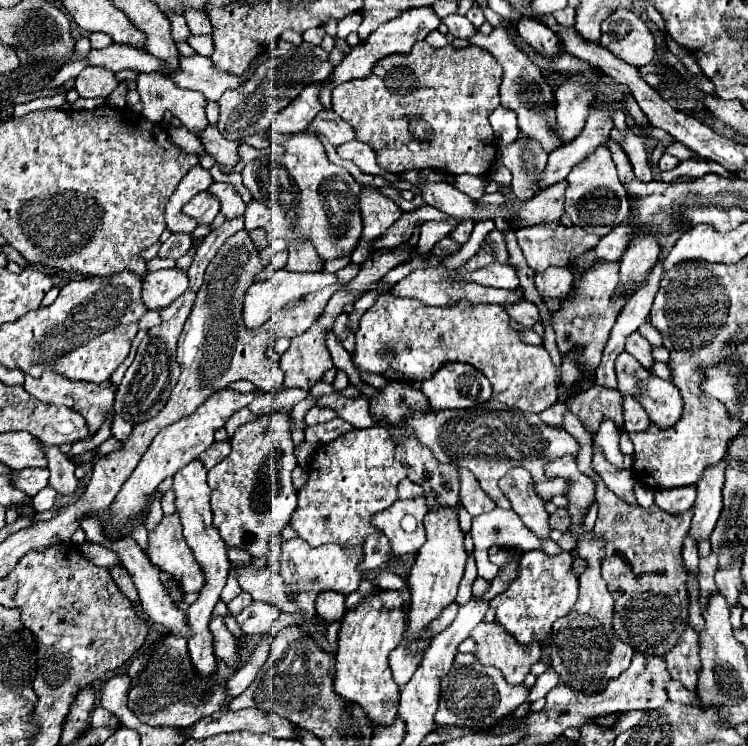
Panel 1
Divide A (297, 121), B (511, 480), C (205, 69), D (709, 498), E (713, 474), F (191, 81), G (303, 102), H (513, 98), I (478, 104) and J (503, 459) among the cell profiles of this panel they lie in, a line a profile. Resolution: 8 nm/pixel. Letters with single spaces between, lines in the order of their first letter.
A G
B
C F
D E
H
I
J

